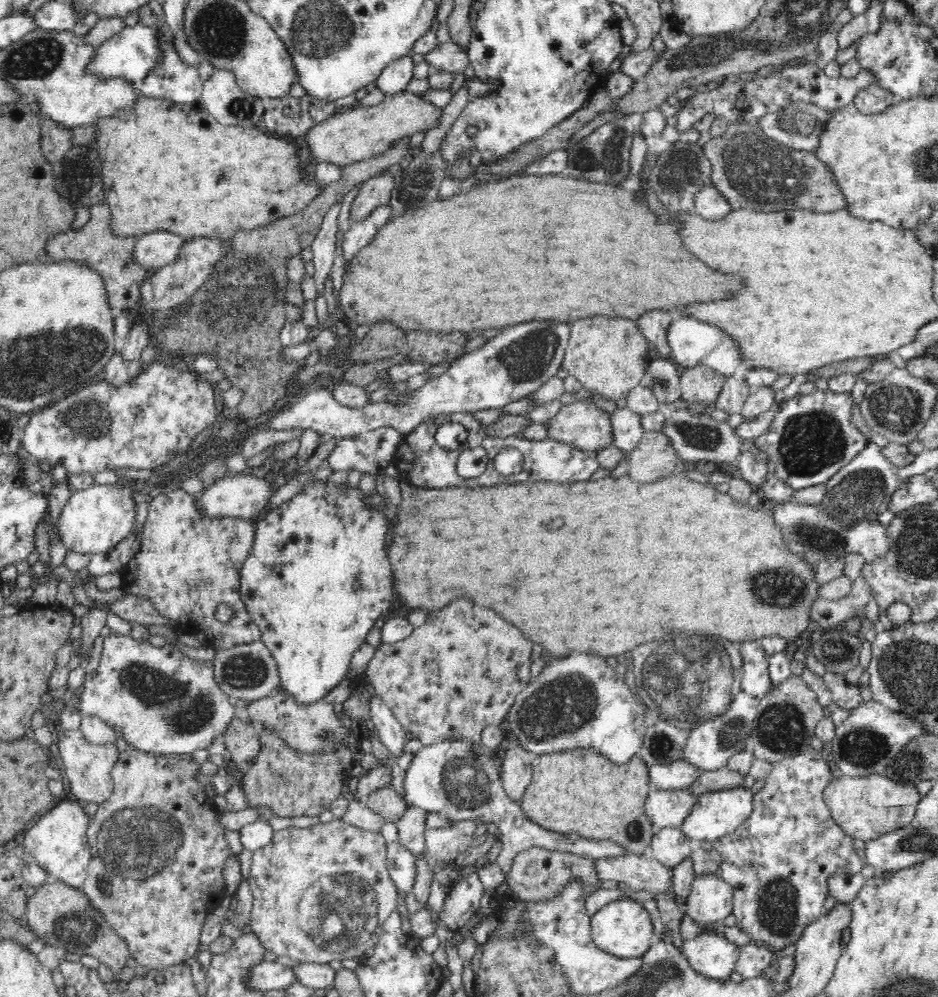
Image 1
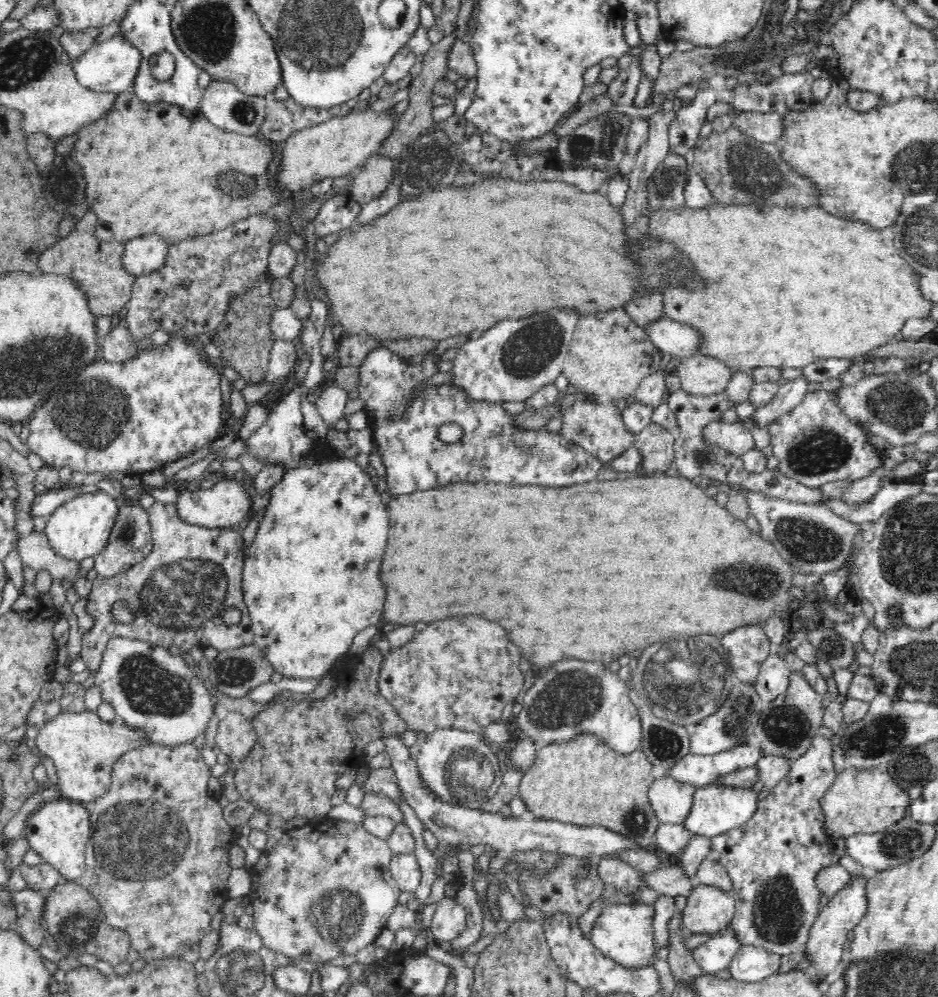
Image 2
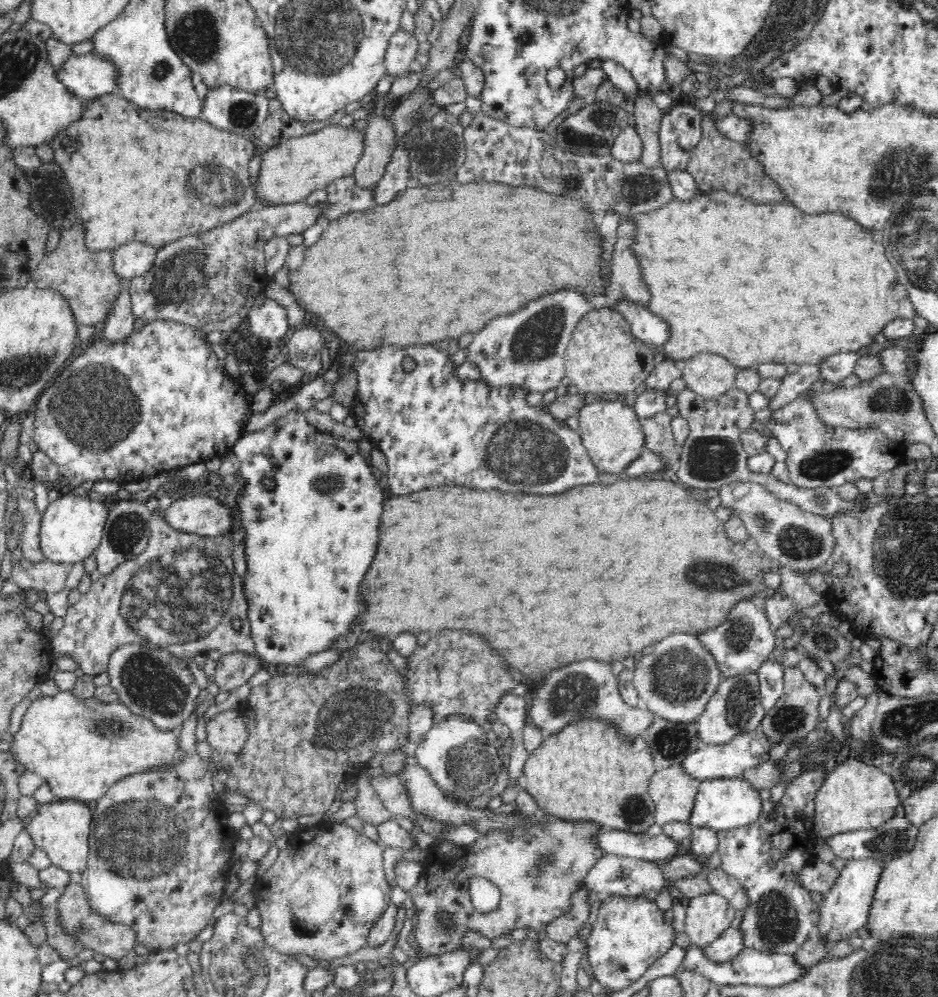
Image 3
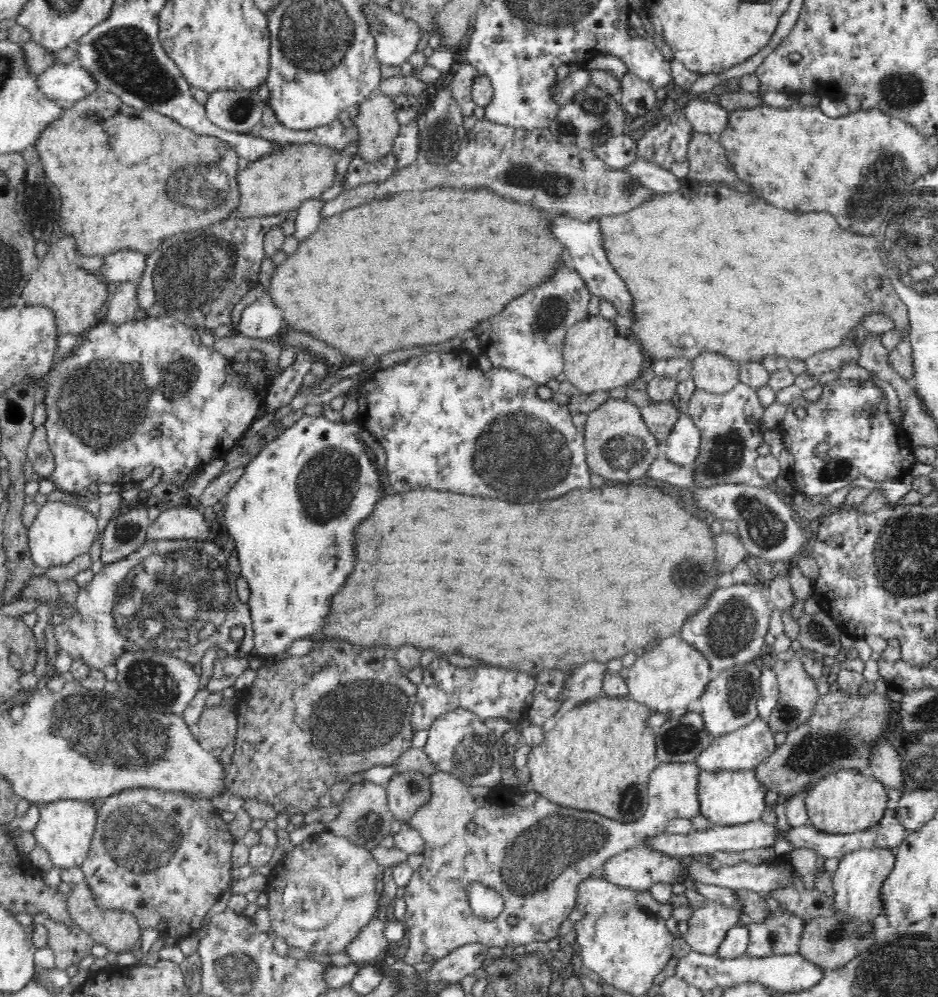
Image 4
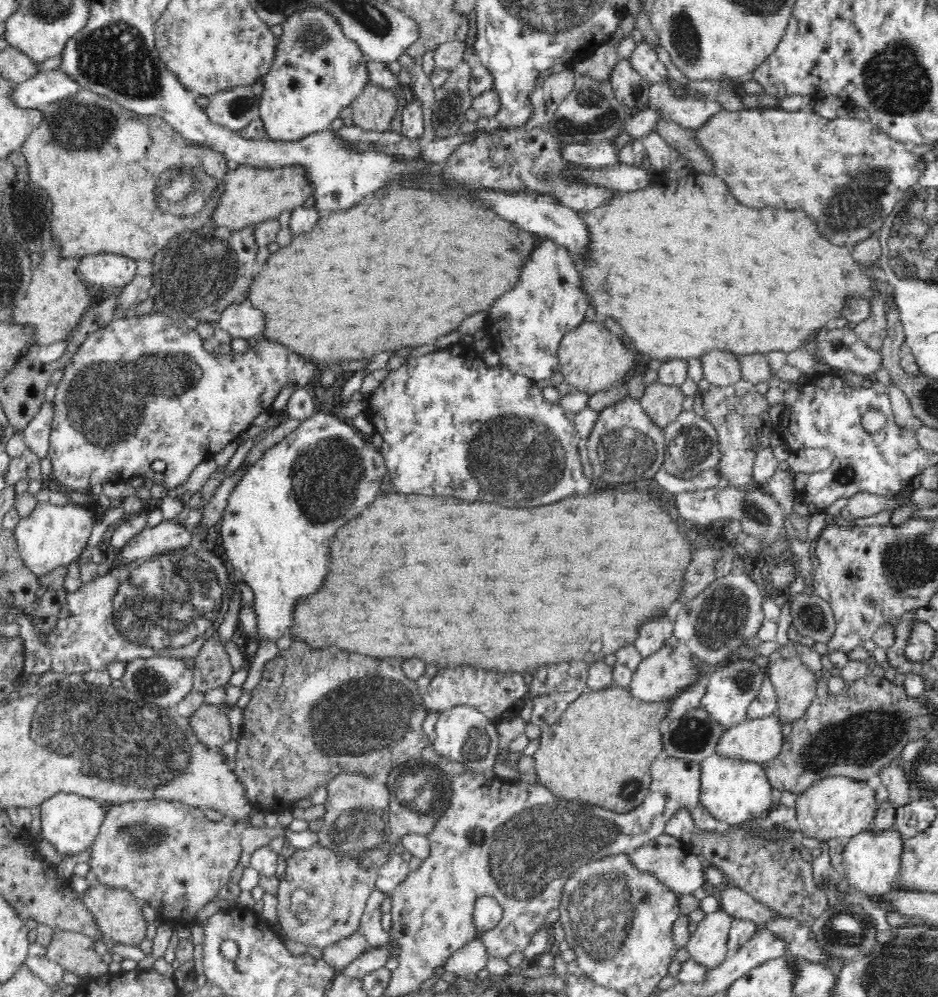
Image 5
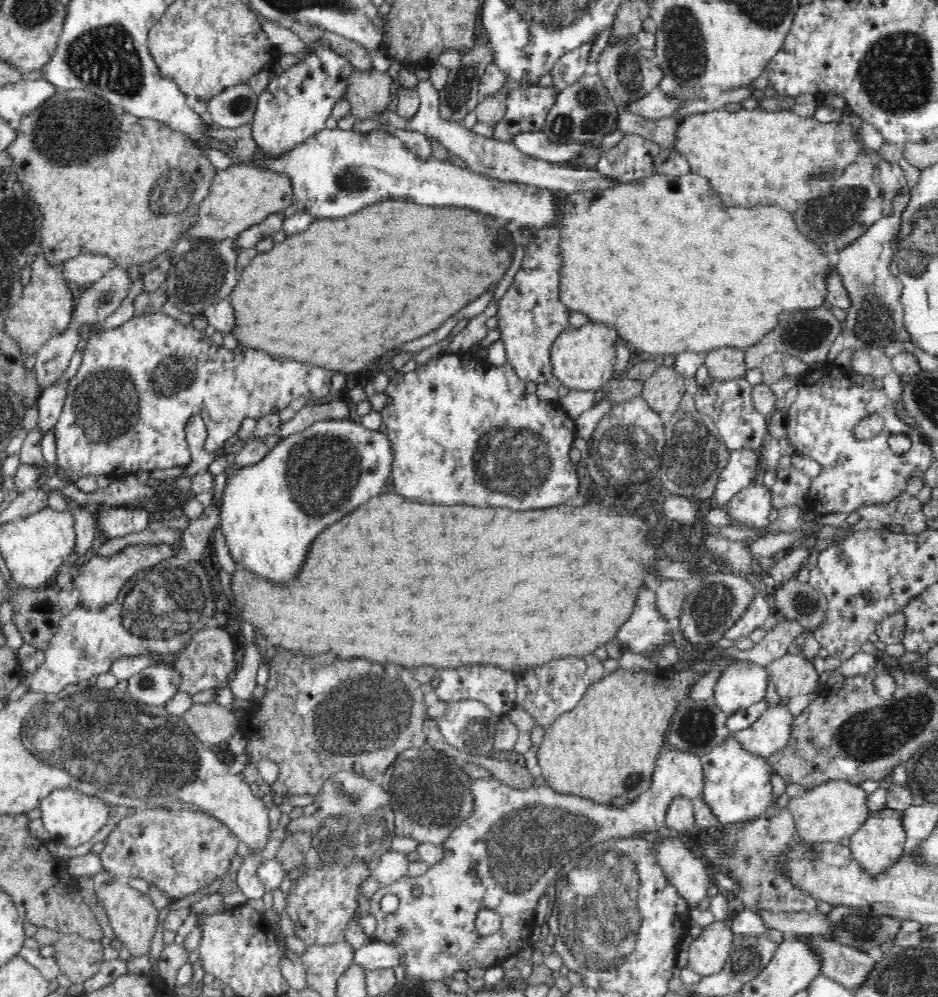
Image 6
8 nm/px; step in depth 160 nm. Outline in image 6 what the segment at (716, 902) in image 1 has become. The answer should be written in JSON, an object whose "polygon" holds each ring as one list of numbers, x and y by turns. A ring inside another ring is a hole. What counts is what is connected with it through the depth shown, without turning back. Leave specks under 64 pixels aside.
{"polygon":[[713,920,689,946,687,966,700,976,722,970,731,953,733,932,726,921]]}

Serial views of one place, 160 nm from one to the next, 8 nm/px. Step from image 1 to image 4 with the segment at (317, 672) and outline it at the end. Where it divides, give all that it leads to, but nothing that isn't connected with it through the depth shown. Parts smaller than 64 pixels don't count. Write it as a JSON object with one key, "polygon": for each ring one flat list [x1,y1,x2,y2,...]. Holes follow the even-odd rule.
{"polygon":[[306,350,295,352,294,362,270,382,264,400,264,405,272,411,282,413,287,409,292,398,302,391,302,378,312,370,312,354],[303,416,290,428,282,430,274,440,268,442,254,458,244,466,242,474,227,492,228,504,224,510,224,527,233,538,237,558,241,566,241,573,249,584,249,599,253,627,254,653,263,655,264,658,273,657,288,652,288,648,301,637,312,636,324,630,324,626,330,622,330,616,334,612,332,602,334,596,342,590,346,578,354,572,358,560,356,560,356,538,358,538,358,524,362,524,370,514,376,510,376,504,380,500,380,480,370,456,366,453,365,443,360,438,361,426,356,420,346,420,343,423,330,422,325,416]]}

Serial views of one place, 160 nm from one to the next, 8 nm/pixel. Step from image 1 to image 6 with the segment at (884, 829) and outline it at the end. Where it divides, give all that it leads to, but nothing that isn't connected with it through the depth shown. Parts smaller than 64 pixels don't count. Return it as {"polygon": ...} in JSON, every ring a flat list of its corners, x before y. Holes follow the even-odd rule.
{"polygon":[[832,779,810,790,800,791,789,800,787,809,794,817,796,831,804,842,838,843,842,838,850,838,868,820,868,813,872,810,868,808,867,802,868,794,859,785,850,784,845,780]]}

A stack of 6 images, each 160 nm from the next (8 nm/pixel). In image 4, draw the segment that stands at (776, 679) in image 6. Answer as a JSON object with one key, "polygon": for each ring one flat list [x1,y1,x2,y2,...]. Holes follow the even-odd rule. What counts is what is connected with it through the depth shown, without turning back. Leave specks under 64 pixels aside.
{"polygon":[[801,660,771,662,777,673,779,700,768,717,773,733,796,730,810,720,817,708,819,694,817,682,804,671]]}

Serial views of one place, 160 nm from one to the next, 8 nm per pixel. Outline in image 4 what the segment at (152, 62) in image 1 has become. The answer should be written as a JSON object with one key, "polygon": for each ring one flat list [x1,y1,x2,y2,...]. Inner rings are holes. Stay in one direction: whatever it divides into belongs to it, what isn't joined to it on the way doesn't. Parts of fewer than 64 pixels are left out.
{"polygon":[[74,58,68,64,56,63,54,66,46,68,44,72,37,76,37,81,42,91,44,91,44,95,57,100,63,105,76,103,78,100,85,99,99,90,96,79,94,79,92,73,84,65,80,64,80,59,78,58]]}

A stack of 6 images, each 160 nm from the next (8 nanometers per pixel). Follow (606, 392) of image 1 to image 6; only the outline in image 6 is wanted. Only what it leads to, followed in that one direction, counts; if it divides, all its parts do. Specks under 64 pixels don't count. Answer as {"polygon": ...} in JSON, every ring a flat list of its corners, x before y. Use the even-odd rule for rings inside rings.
{"polygon":[[588,322,558,335,550,350,554,376,570,390,596,391,614,376,616,370,615,337,603,323]]}

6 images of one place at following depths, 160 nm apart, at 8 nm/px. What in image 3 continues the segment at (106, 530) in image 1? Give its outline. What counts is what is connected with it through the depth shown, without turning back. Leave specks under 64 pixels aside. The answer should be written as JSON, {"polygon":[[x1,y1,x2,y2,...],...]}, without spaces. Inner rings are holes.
{"polygon":[[65,491,57,500,50,502,42,514,40,528,40,545,46,558,71,566,95,554,104,532,109,507,110,499,82,491]]}

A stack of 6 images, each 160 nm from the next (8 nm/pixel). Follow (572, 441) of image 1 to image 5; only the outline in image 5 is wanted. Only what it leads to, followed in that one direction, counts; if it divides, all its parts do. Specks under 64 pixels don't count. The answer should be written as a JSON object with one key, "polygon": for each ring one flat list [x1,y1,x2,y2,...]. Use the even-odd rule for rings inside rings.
{"polygon":[[626,395,617,403,603,408,586,441,578,448,582,473,596,487,614,487,618,483,655,478,666,457,664,430,656,427,635,398]]}

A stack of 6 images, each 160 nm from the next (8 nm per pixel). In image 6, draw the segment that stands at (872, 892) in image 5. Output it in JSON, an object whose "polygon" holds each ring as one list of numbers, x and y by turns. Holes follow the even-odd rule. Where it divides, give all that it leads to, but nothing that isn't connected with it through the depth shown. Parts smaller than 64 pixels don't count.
{"polygon":[[888,807,880,812,874,811,872,816,850,837,849,849,852,858,862,872,874,878,890,868,907,852,906,833,902,826,901,815,899,811]]}

